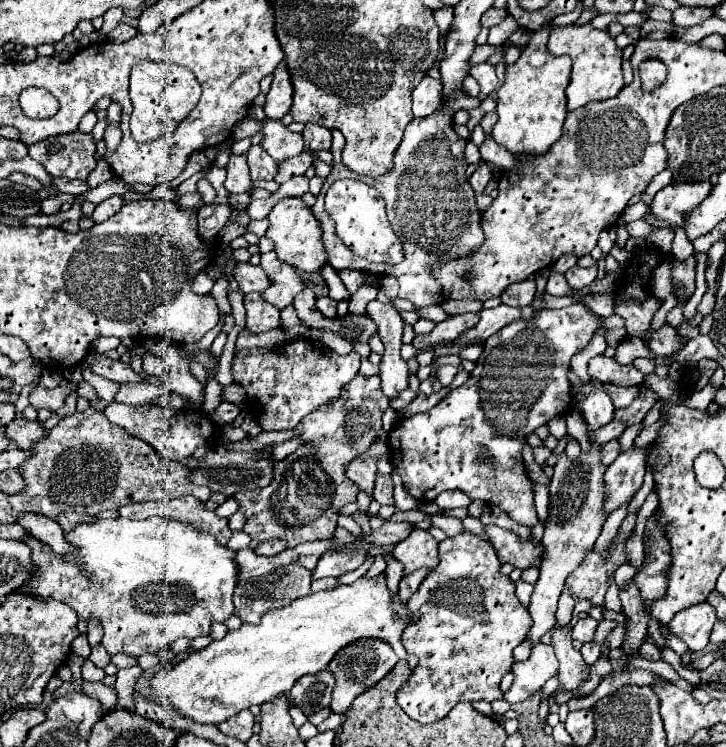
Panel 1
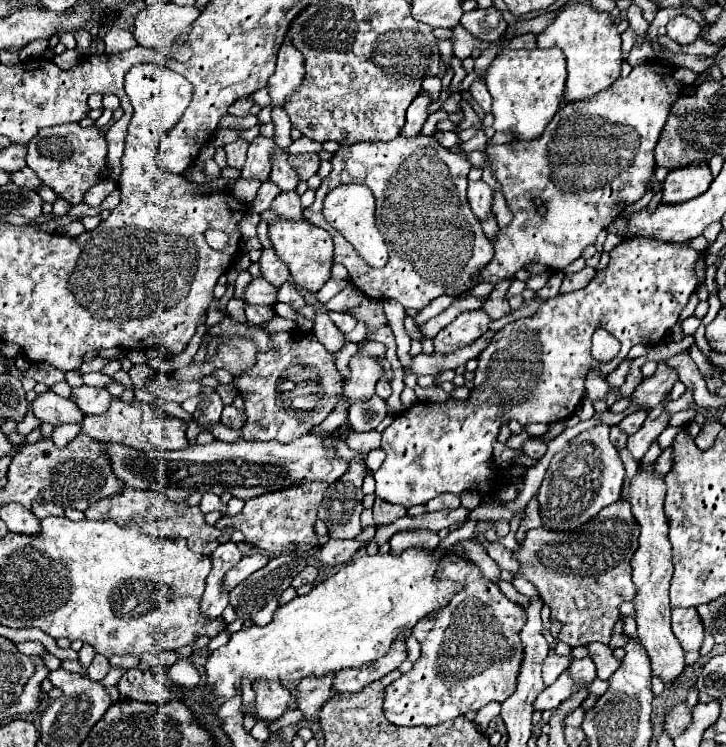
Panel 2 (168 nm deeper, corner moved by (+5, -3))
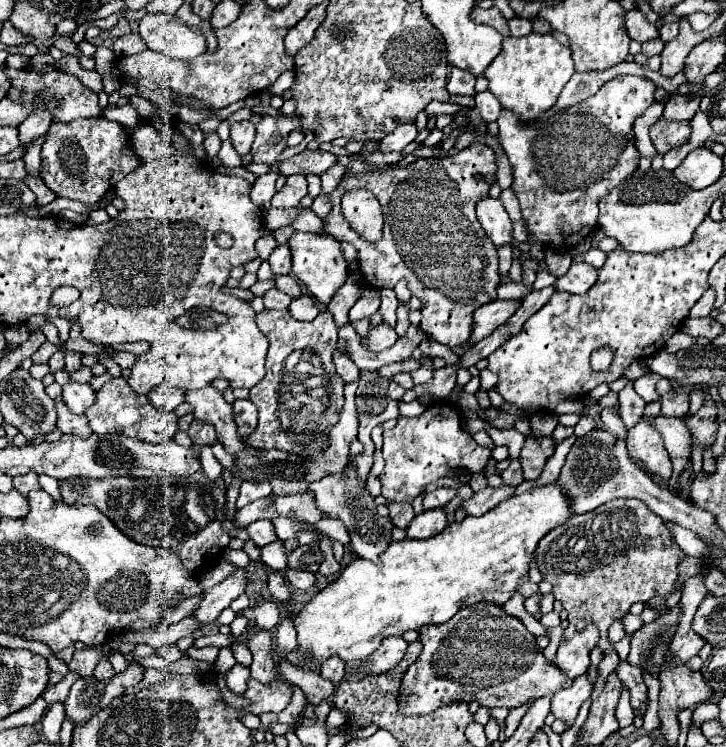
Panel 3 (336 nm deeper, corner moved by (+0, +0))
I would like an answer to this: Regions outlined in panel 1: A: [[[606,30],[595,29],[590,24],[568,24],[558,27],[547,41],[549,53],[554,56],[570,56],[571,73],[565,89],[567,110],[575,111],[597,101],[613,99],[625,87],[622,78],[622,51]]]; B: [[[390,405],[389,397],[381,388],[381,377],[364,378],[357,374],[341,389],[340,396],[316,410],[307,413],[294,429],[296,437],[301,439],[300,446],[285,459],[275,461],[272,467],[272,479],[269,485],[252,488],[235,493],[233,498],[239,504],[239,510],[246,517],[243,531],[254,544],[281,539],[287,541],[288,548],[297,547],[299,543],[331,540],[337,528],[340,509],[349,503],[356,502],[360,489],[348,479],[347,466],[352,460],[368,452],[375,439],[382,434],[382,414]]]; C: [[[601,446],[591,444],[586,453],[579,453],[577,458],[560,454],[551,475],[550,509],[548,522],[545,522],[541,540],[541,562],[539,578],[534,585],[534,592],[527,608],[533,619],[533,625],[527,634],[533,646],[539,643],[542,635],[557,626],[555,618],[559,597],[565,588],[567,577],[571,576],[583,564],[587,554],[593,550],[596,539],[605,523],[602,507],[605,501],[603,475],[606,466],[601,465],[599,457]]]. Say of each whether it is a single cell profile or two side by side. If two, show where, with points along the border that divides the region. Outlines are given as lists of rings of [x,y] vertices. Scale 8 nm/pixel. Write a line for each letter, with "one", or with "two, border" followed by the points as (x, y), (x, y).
A: one
B: one
C: one

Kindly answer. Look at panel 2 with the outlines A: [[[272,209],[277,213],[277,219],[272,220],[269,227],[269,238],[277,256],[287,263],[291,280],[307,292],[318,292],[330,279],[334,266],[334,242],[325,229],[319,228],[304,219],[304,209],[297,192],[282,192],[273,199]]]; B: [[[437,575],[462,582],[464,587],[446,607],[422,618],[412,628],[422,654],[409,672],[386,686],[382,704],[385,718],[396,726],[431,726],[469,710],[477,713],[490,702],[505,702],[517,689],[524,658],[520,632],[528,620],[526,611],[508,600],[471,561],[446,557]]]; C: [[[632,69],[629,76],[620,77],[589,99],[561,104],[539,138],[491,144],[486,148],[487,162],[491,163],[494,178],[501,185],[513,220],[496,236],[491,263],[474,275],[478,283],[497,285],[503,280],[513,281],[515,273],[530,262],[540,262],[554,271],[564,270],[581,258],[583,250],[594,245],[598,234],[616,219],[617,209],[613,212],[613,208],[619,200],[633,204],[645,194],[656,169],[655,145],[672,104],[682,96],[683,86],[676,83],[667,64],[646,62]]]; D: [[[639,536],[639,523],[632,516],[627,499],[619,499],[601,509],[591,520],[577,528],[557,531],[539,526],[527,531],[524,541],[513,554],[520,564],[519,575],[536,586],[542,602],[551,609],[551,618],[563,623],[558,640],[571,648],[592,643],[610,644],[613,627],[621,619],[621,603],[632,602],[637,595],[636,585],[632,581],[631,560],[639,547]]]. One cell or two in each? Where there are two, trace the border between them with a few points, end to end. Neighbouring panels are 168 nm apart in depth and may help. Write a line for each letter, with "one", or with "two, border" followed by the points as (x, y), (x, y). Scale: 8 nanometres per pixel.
A: two, border (278, 217), (289, 219), (293, 222), (298, 219), (304, 219)
B: one
C: one
D: one

